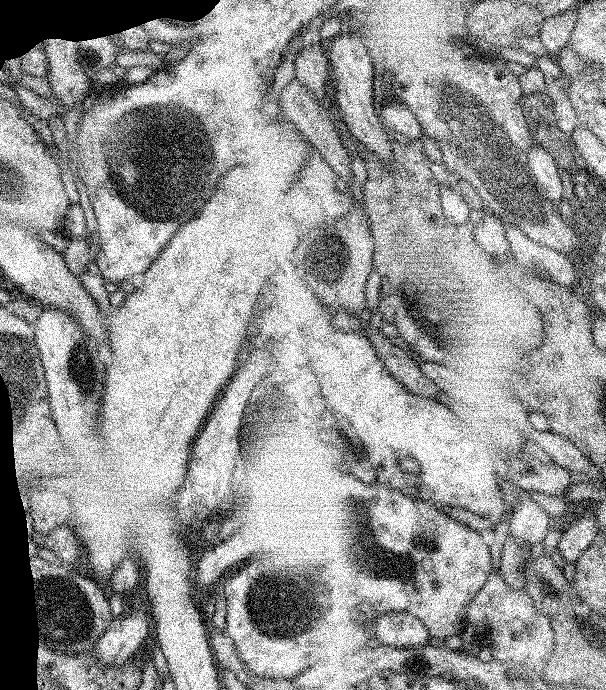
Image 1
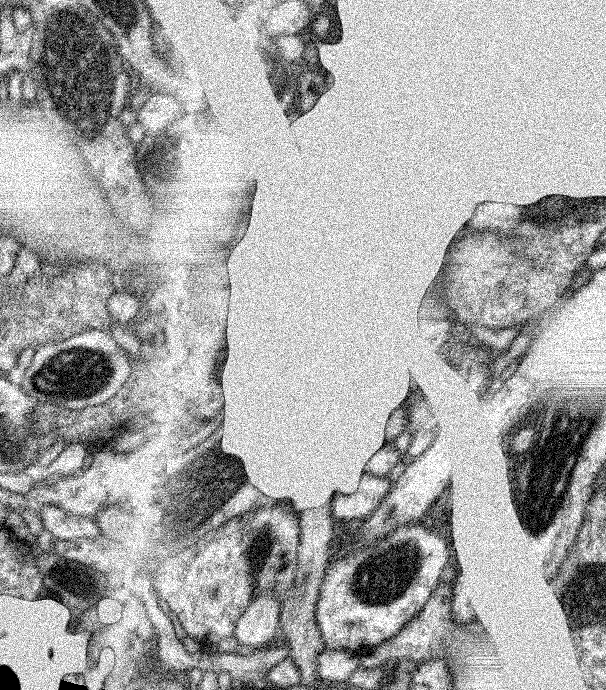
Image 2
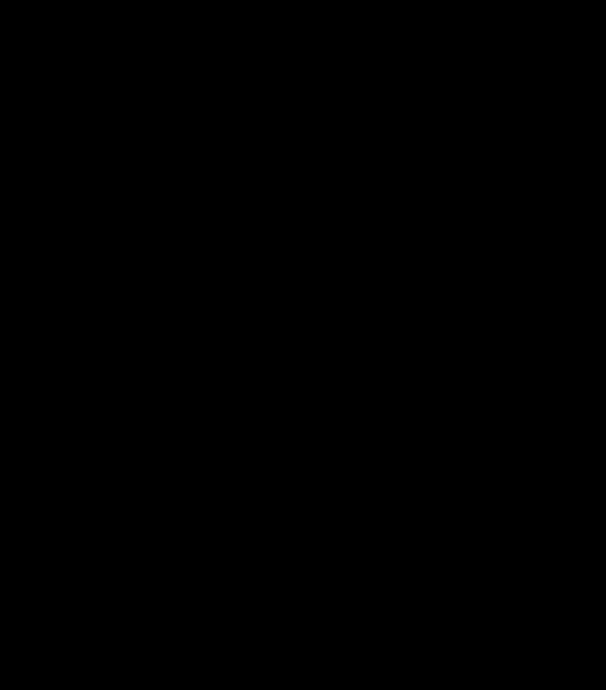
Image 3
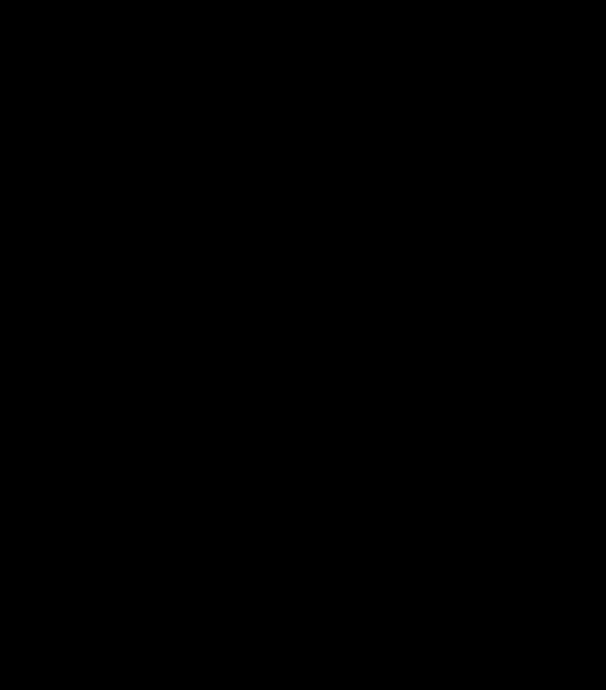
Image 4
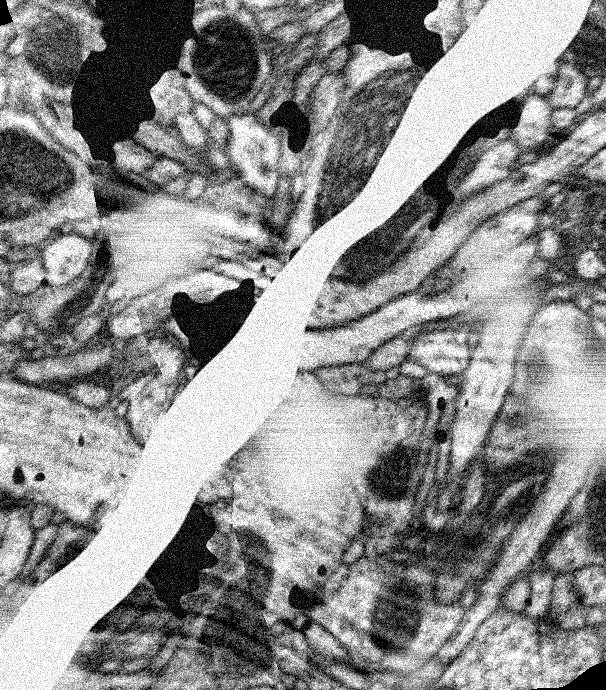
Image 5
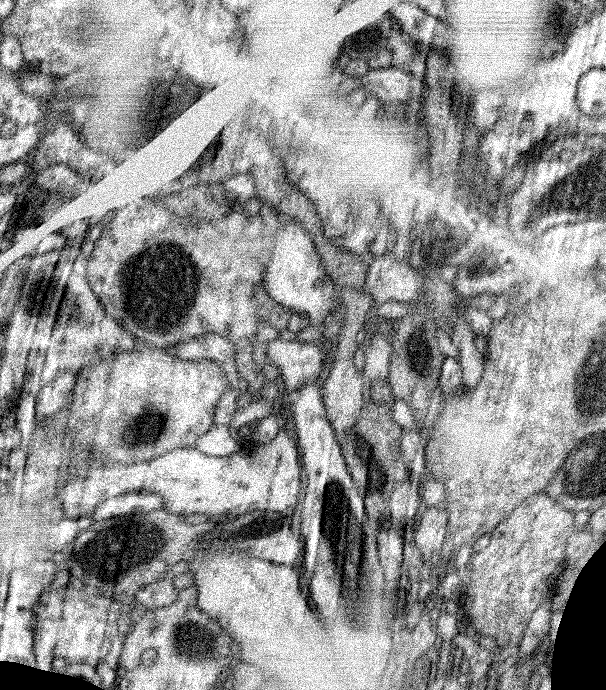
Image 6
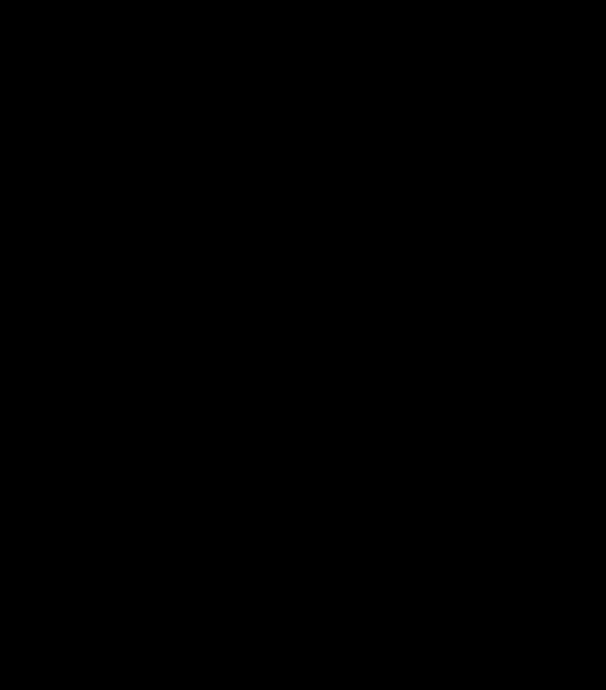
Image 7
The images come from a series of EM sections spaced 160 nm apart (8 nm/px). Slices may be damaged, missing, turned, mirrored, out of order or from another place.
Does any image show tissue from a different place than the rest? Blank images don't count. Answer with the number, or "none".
none

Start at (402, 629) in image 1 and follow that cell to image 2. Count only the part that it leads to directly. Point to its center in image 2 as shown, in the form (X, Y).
(255, 627)

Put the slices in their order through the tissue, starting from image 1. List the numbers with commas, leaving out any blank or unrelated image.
1, 2, 5, 6

